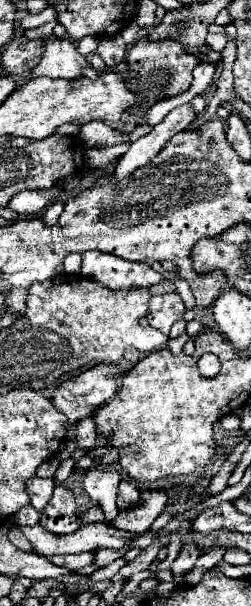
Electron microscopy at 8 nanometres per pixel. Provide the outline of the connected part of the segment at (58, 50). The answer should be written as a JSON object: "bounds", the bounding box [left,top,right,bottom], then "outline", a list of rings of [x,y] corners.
{"bounds":[16,37,87,89],"outline":[[[47,37],[45,51],[39,67],[31,71],[31,75],[16,81],[16,89],[22,87],[30,79],[36,77],[53,77],[53,79],[69,79],[75,81],[81,77],[81,69],[87,65],[87,59],[77,51],[75,43],[67,39]]]}

